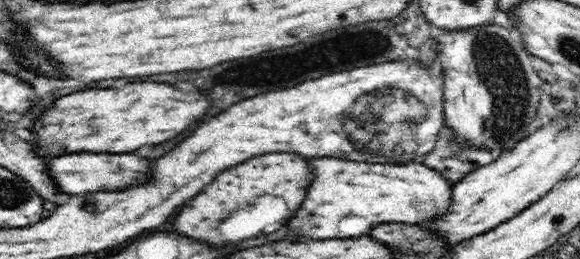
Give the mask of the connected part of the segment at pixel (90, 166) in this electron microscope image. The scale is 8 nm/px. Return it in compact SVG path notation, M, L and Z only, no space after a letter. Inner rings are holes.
M66 154L52 158L48 164L48 174L56 188L64 194L84 194L100 190L124 190L130 184L144 184L150 178L150 160L136 154Z

